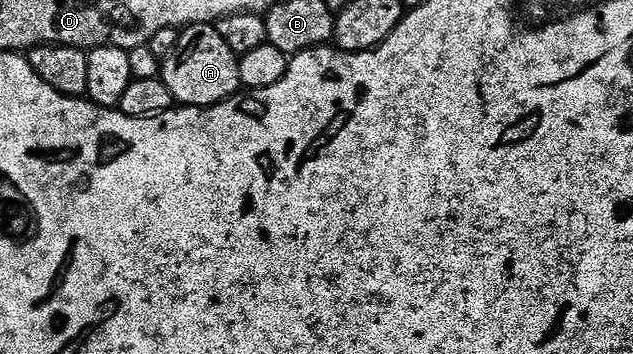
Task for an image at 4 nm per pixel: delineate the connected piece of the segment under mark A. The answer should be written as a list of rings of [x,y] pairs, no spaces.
[[[212,22],[184,27],[178,33],[175,48],[163,59],[159,77],[171,88],[174,103],[182,106],[216,106],[242,89],[239,80],[239,56],[227,48]]]

